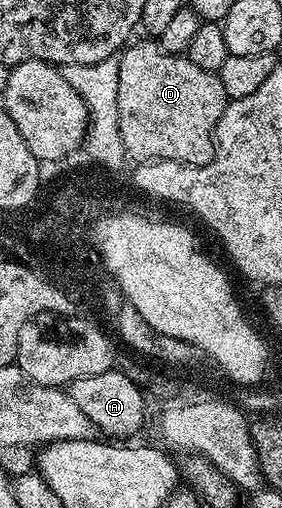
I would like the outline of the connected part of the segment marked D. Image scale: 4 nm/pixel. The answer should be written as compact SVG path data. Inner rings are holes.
M148 38L143 39L144 40L140 41L137 39L135 42L129 43L118 56L120 61L120 65L118 66L118 126L122 130L122 142L124 143L125 153L127 153L131 159L133 156L133 161L136 162L174 160L178 164L209 164L212 160L214 150L216 149L216 127L230 99L222 86L219 75L208 70L201 70L198 66L194 66L194 62L190 62L187 55L167 52L165 48L160 47L159 43L153 42Z

